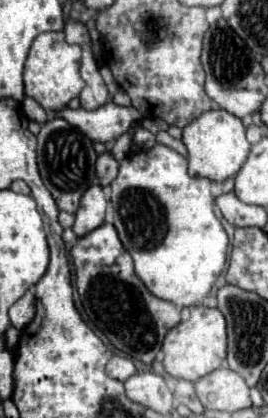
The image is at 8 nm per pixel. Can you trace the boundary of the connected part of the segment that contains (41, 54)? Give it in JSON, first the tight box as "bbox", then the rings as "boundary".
{"bbox":[23,31,85,113],"boundary":[[[55,31],[41,33],[33,41],[33,45],[29,49],[29,57],[25,61],[25,71],[23,71],[25,95],[33,97],[47,113],[65,107],[85,87],[83,79],[79,75],[79,61],[81,61],[81,47],[69,45],[61,31],[59,33],[55,33]]]}

